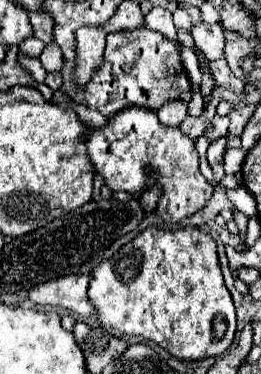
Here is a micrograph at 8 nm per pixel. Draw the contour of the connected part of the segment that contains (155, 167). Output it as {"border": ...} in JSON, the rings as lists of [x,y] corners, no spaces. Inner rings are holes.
{"border":[[[131,105],[107,119],[107,125],[95,129],[87,139],[87,153],[111,191],[139,193],[149,189],[149,181],[161,189],[155,215],[165,225],[181,223],[207,205],[213,187],[199,171],[199,153],[195,141],[181,127],[163,125],[153,109]]]}

